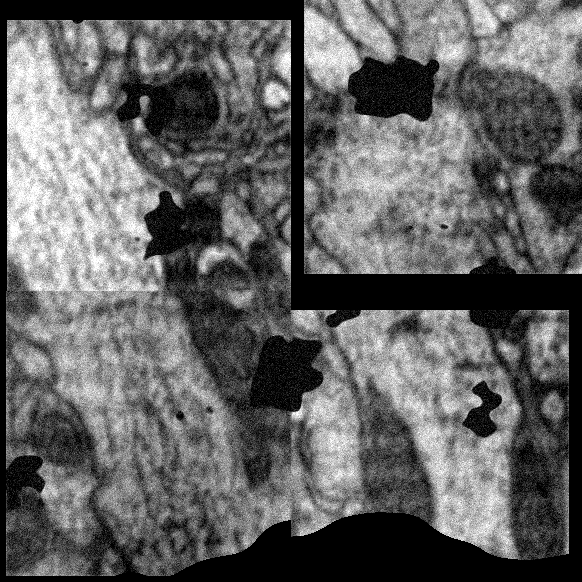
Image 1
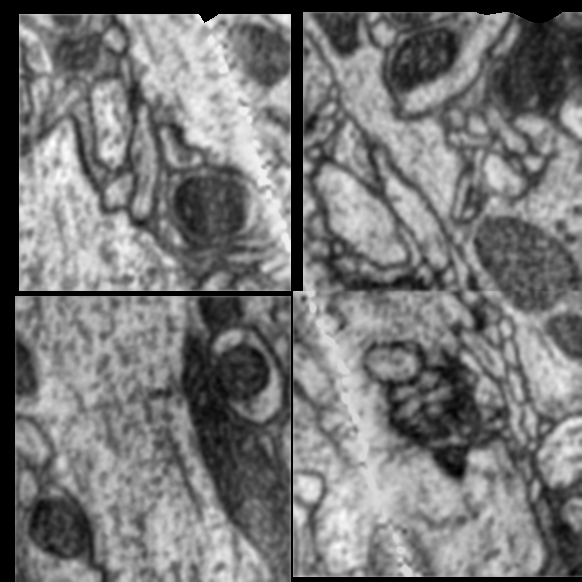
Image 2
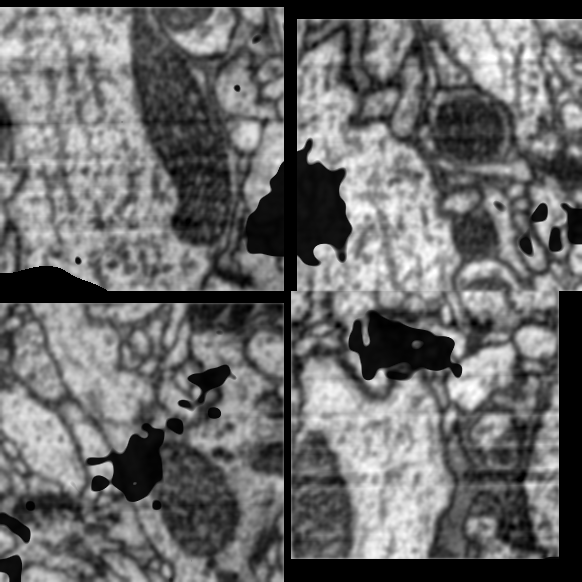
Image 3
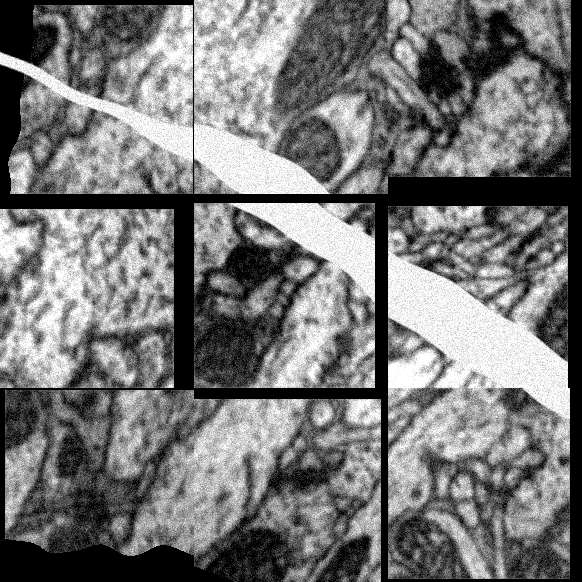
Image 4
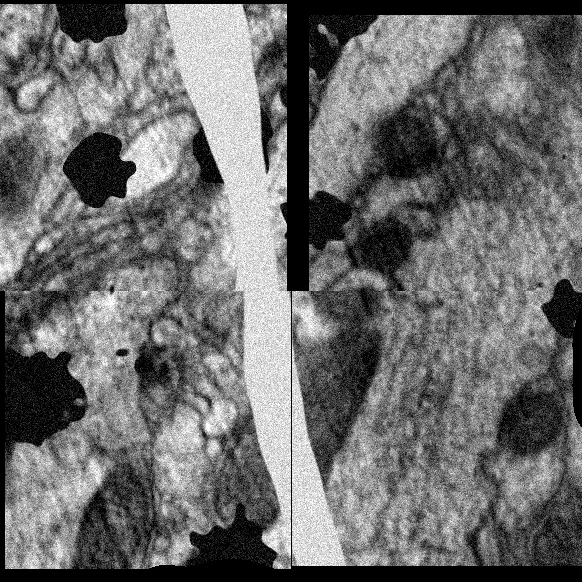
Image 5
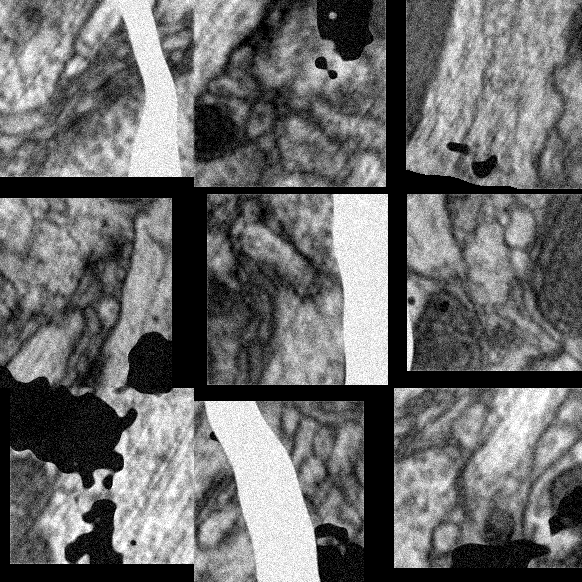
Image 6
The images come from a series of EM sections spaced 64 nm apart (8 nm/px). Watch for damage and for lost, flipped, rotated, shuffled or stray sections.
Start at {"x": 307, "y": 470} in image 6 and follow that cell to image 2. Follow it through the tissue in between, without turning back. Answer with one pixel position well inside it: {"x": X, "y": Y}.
{"x": 455, "y": 119}

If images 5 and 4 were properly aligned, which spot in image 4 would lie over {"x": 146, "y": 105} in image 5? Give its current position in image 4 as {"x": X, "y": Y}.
{"x": 392, "y": 421}

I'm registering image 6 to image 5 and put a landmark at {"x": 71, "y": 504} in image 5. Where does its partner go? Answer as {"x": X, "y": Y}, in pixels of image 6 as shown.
{"x": 333, "y": 350}

